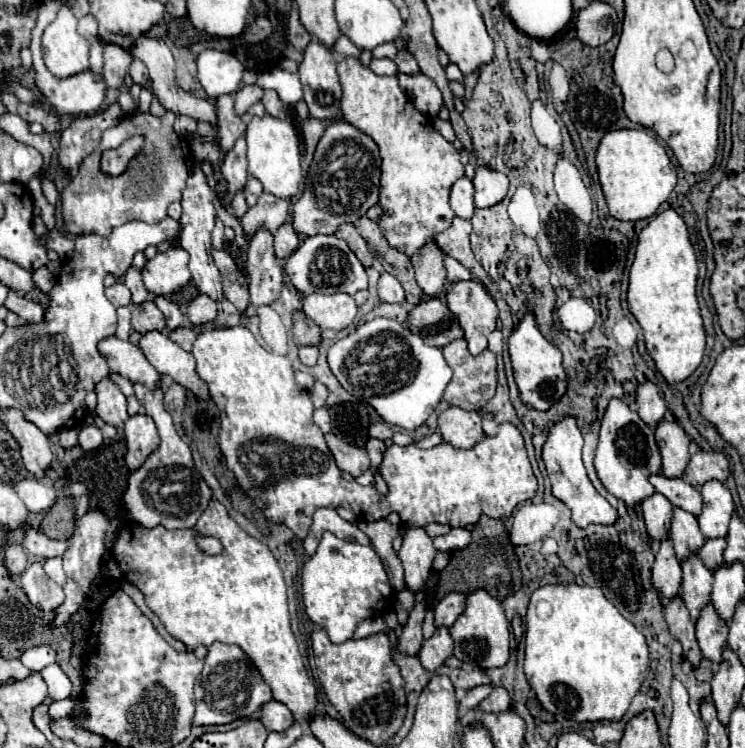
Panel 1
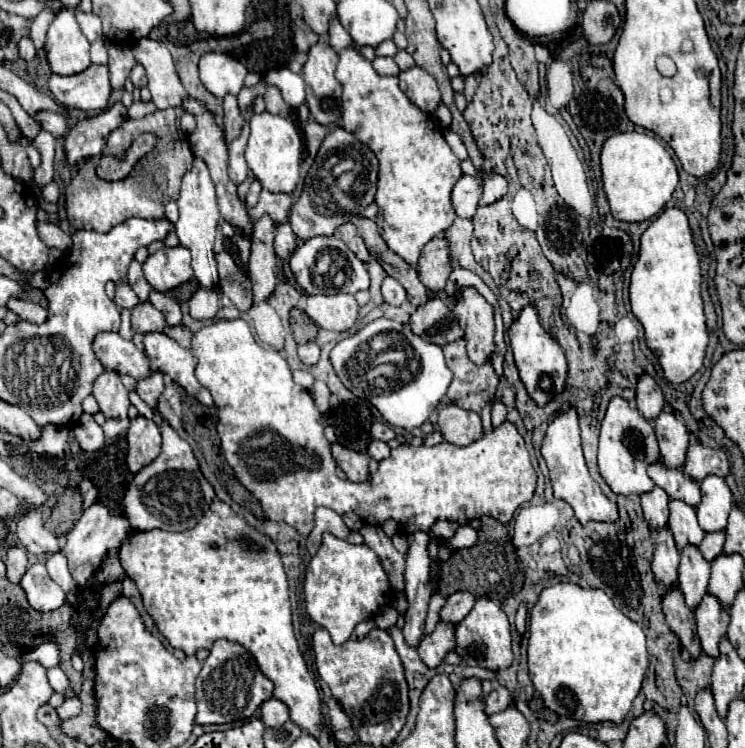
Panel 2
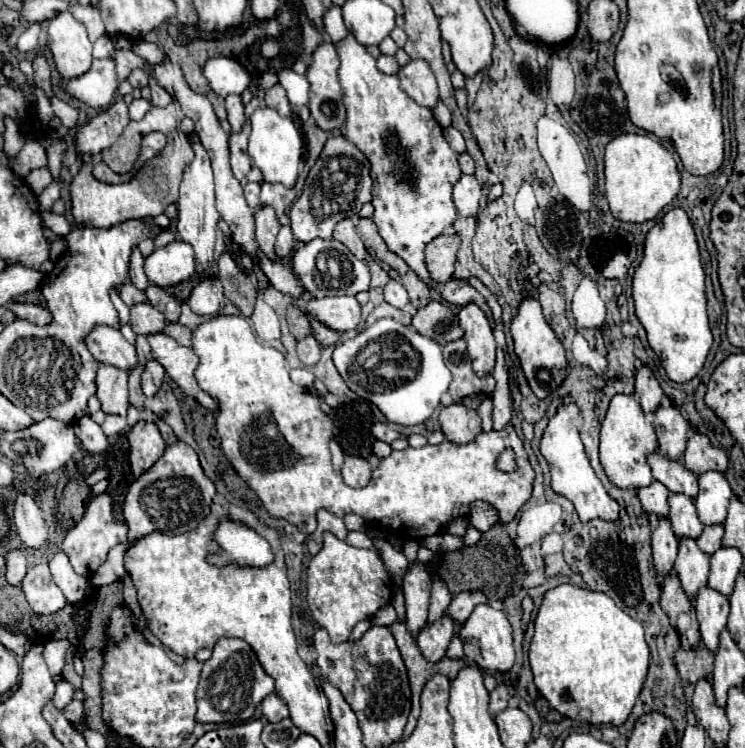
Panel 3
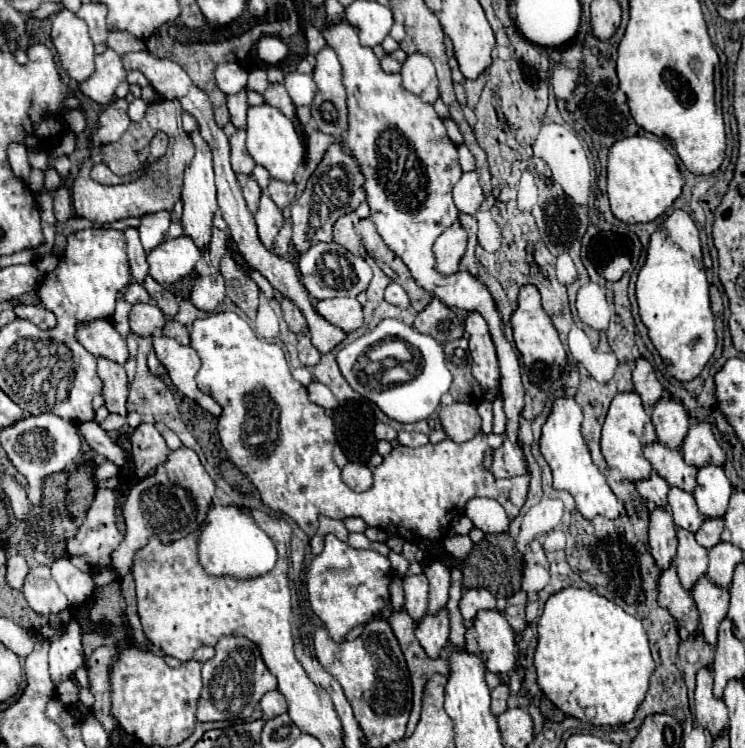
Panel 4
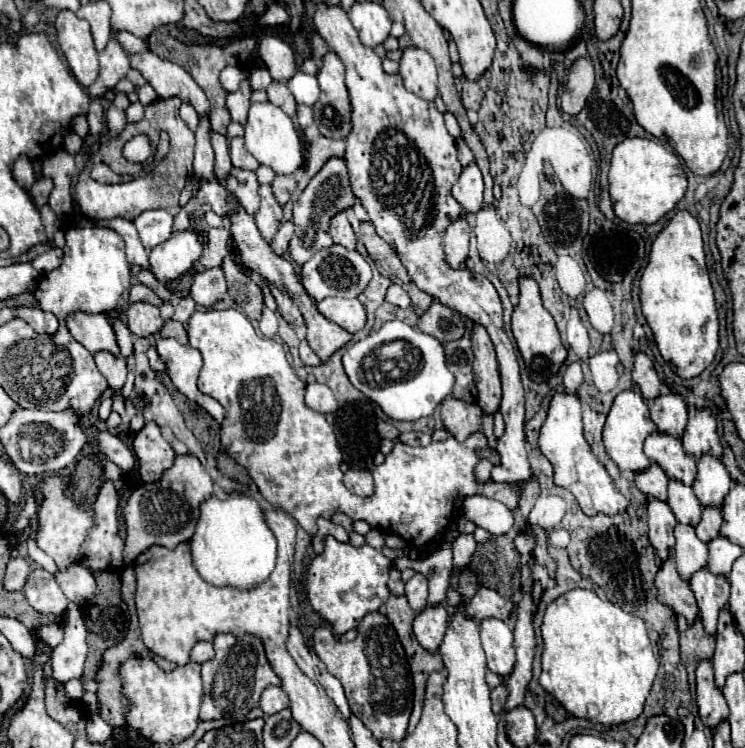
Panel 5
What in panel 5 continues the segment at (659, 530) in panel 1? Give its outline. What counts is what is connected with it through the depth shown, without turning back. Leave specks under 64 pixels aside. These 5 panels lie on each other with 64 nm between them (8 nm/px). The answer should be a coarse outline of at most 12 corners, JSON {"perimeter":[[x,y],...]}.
{"perimeter":[[658,464],[636,474],[644,496],[664,502],[668,476]]}

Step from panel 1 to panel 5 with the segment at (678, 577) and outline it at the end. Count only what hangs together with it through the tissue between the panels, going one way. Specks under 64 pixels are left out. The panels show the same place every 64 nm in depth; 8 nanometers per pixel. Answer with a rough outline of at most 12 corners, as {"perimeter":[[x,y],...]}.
{"perimeter":[[648,502],[648,538],[664,562],[676,518],[666,502]]}

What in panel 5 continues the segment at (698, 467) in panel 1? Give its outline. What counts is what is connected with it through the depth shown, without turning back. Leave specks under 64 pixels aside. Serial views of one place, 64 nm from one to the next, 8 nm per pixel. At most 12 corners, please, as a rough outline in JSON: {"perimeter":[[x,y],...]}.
{"perimeter":[[708,408],[688,418],[682,446],[688,456],[722,456]]}

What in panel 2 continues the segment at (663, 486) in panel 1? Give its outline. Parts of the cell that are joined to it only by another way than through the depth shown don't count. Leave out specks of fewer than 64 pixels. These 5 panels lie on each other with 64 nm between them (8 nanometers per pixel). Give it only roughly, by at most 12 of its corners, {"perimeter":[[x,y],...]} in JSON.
{"perimeter":[[662,462],[648,468],[648,476],[672,500],[696,508],[700,486],[680,468]]}

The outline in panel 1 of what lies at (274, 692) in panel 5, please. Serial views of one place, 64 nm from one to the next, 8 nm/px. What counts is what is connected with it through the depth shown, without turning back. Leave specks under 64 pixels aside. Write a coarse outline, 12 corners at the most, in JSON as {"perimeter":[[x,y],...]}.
{"perimeter":[[282,702],[262,706],[268,732],[284,732],[296,722]]}

